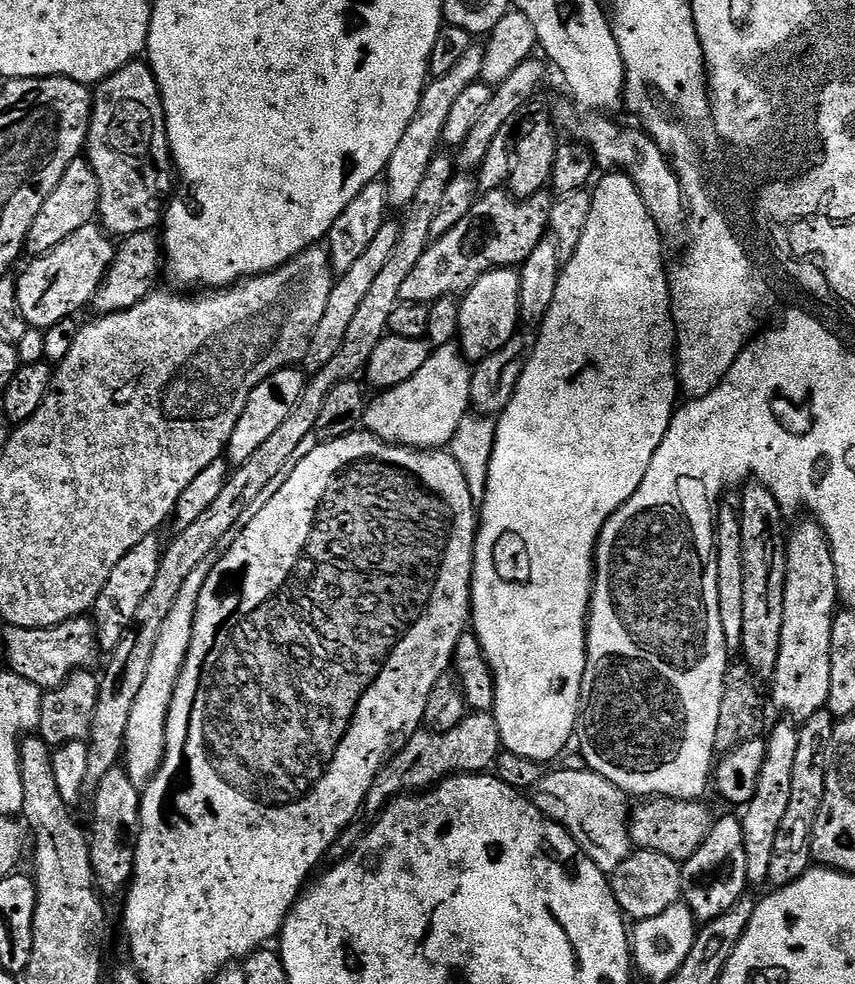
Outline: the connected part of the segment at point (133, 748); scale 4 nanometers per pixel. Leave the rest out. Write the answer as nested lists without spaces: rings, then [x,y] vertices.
[[[202,564],[183,583],[182,590],[179,591],[178,598],[174,601],[174,608],[170,610],[170,614],[166,614],[166,622],[162,625],[162,632],[158,634],[158,642],[154,645],[154,654],[150,657],[150,670],[147,671],[146,678],[142,681],[142,690],[138,693],[138,699],[134,701],[134,710],[130,710],[126,767],[130,780],[134,782],[136,788],[141,790],[152,781],[164,757],[166,720],[170,702],[174,698],[174,686],[182,674],[182,666],[186,662],[186,654],[190,648],[198,596],[204,594],[204,583],[209,574],[209,565]]]

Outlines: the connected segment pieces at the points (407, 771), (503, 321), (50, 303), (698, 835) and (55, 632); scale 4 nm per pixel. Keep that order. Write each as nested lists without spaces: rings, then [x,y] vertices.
[[[473,711],[465,716],[462,722],[458,722],[458,726],[454,726],[454,730],[446,730],[445,732],[417,730],[399,745],[395,755],[387,761],[386,766],[381,768],[379,774],[374,778],[374,782],[364,799],[364,808],[367,811],[372,811],[372,814],[379,814],[405,790],[427,790],[439,784],[441,780],[446,780],[457,774],[487,773],[495,765],[501,751],[498,722],[491,711]]]
[[[516,268],[490,270],[482,274],[460,300],[460,349],[469,362],[485,360],[490,354],[502,350],[502,346],[516,336],[521,324],[519,271]]]
[[[93,222],[82,226],[82,230],[74,230],[62,246],[54,246],[46,255],[35,257],[32,265],[16,280],[18,308],[28,326],[49,328],[54,322],[62,322],[62,318],[76,316],[83,308],[87,309],[114,262],[116,250],[113,237],[99,223]]]
[[[654,796],[644,798],[639,801],[640,804],[631,809],[630,819],[628,821],[628,833],[632,835],[633,845],[637,849],[647,850],[649,852],[661,852],[666,854],[666,858],[674,858],[678,862],[688,860],[702,842],[706,834],[712,828],[714,816],[711,816],[709,810],[703,805],[703,801],[674,799],[669,796]]]
[[[87,615],[75,616],[66,621],[65,624],[50,626],[49,628],[14,628],[5,627],[4,632],[4,656],[8,659],[7,667],[14,674],[34,682],[42,690],[51,690],[62,686],[70,674],[93,667],[96,655],[102,652],[100,638],[96,634],[95,623]]]

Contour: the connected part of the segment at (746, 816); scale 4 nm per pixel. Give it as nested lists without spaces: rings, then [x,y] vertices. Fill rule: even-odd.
[[[775,730],[769,731],[766,736],[768,749],[766,758],[762,762],[762,770],[758,774],[758,782],[754,790],[754,798],[749,804],[743,805],[740,825],[742,826],[742,842],[746,846],[746,874],[749,885],[762,886],[768,884],[770,874],[770,857],[774,850],[774,834],[778,834],[778,826],[782,818],[786,815],[786,810],[790,807],[790,770],[794,770],[794,758],[798,751],[798,731],[792,733],[778,733]]]

